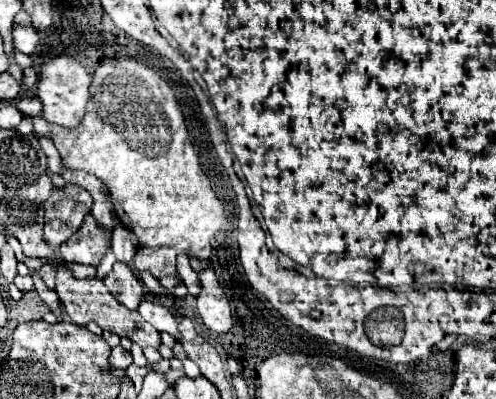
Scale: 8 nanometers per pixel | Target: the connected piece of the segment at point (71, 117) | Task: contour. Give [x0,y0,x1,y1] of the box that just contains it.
[35,58,91,128]

